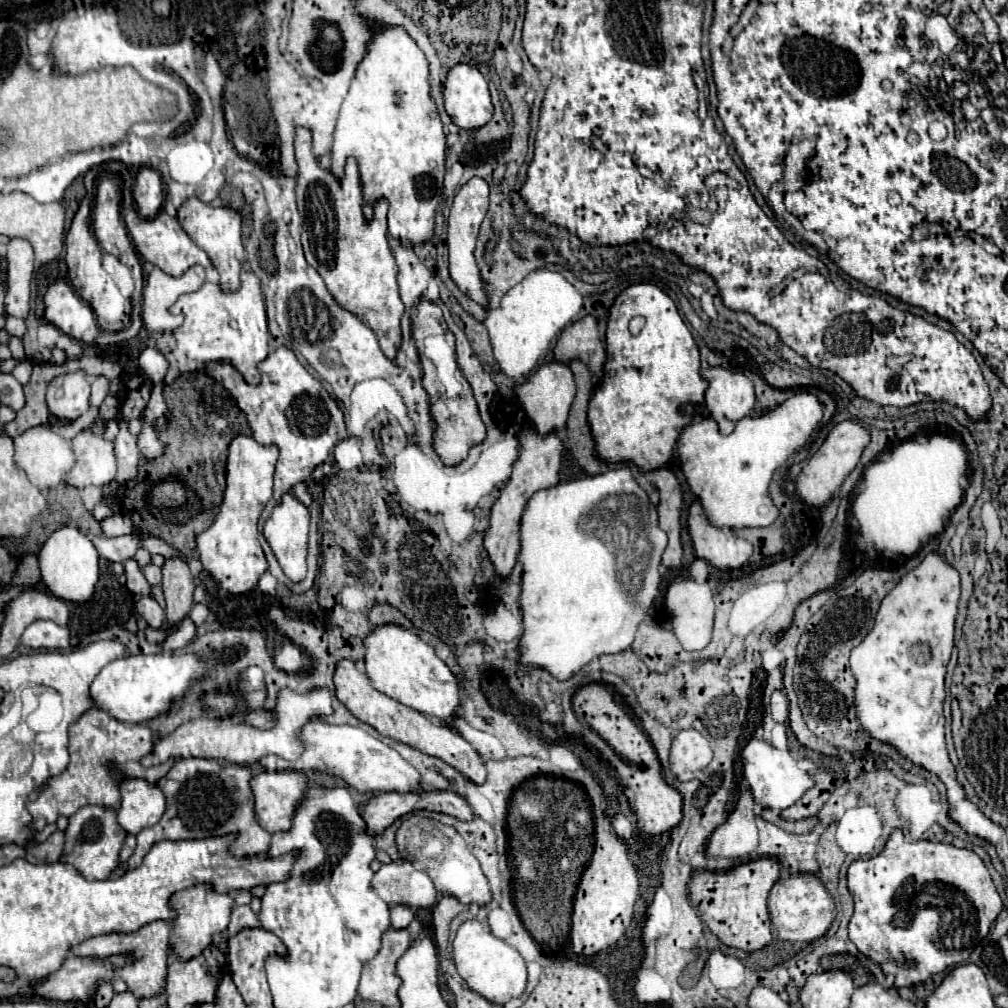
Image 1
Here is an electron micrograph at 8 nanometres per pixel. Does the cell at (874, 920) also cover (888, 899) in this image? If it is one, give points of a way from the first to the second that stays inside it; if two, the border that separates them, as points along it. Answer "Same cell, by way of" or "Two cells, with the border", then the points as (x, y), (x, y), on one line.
Same cell, by way of (881, 908)

